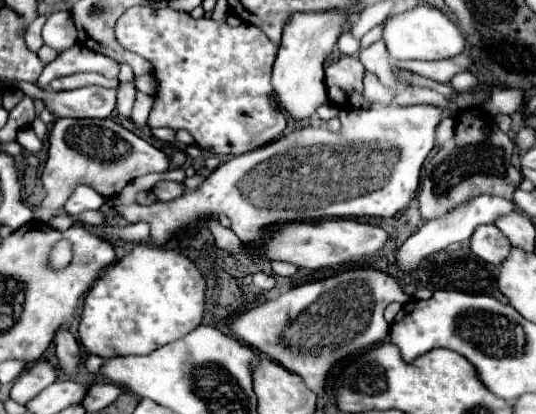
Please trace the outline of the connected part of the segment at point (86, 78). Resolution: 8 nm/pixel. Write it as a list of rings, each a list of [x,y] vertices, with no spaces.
[[[73,74],[73,76],[63,76],[63,78],[55,78],[49,86],[51,90],[75,90],[75,88],[83,88],[83,86],[105,86],[105,88],[115,88],[119,84],[119,80],[109,80],[103,74]]]

